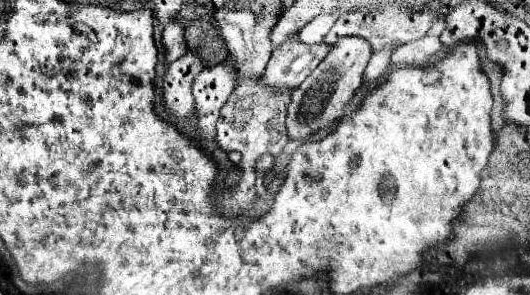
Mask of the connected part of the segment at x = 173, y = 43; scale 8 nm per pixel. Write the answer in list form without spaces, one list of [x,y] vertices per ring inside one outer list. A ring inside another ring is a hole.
[[[172,21],[172,23],[168,23],[164,27],[164,31],[162,31],[162,43],[164,43],[166,53],[168,53],[168,63],[176,61],[178,57],[182,57],[186,53],[184,33],[186,33],[186,27],[180,21]]]

